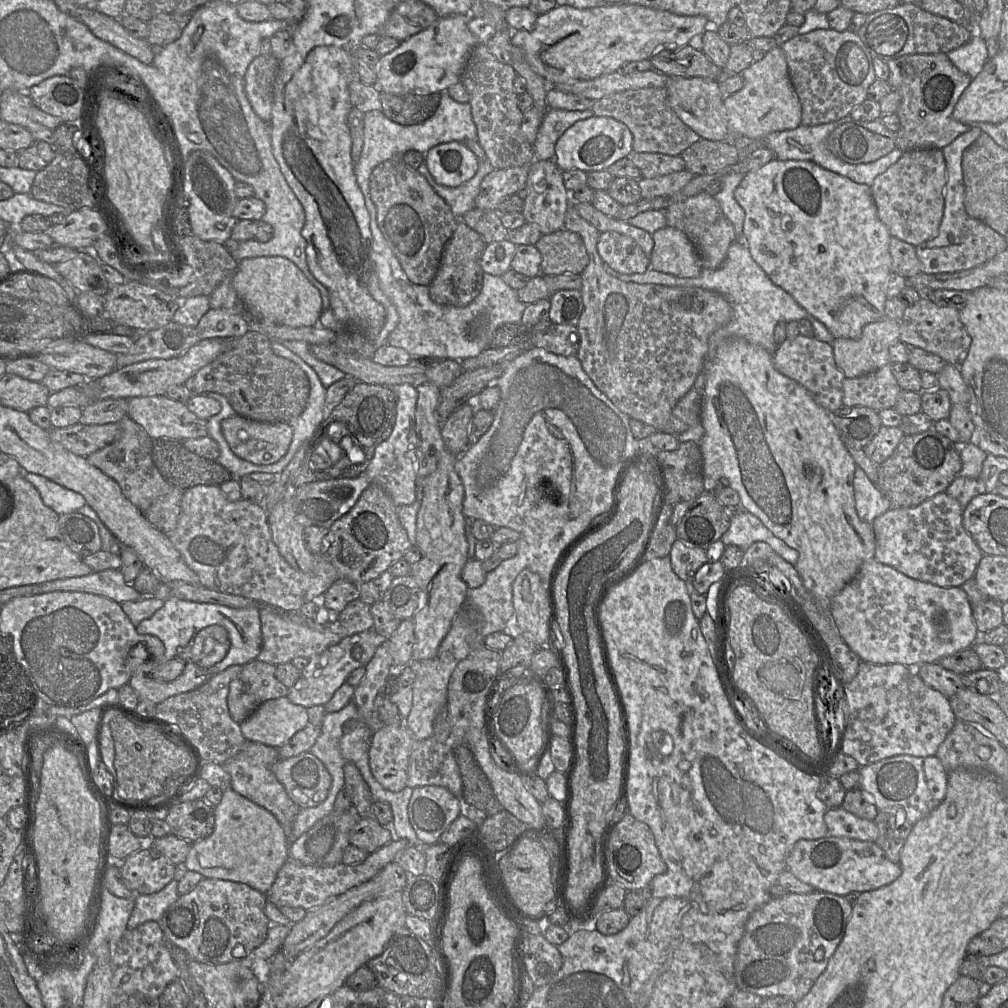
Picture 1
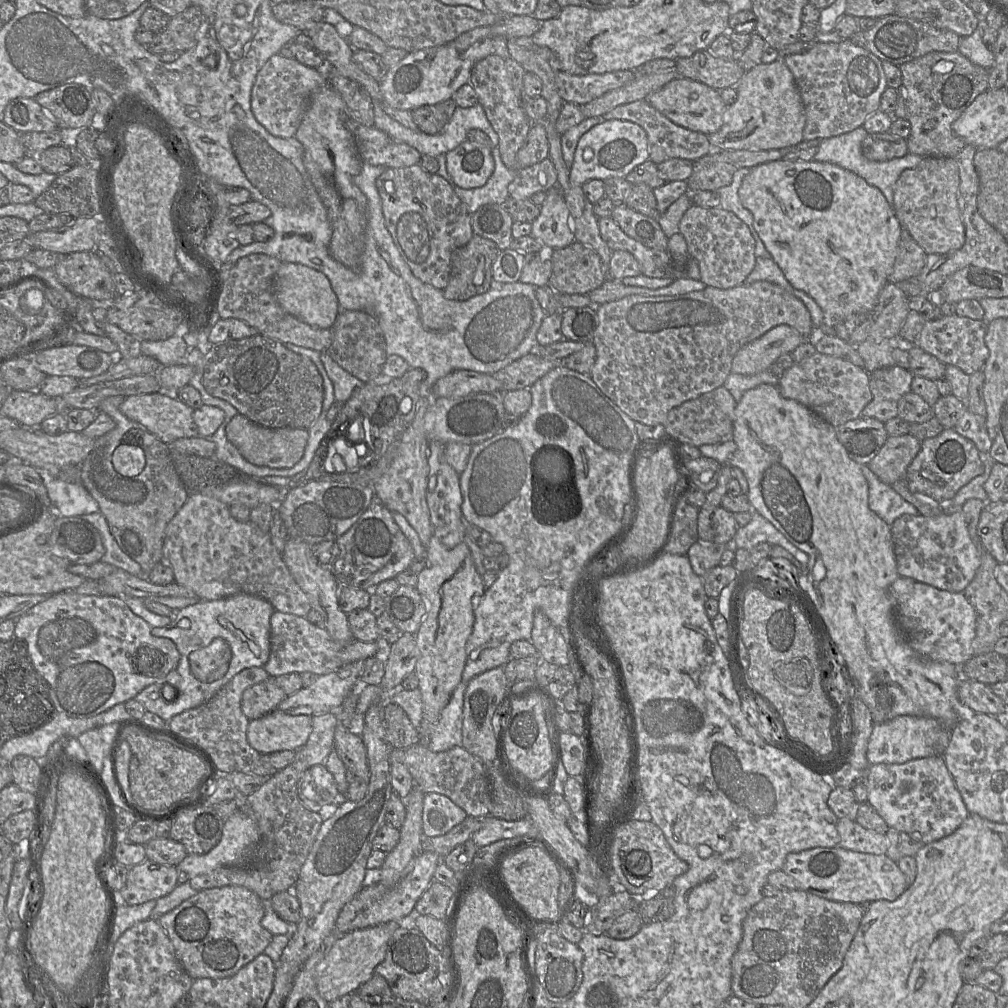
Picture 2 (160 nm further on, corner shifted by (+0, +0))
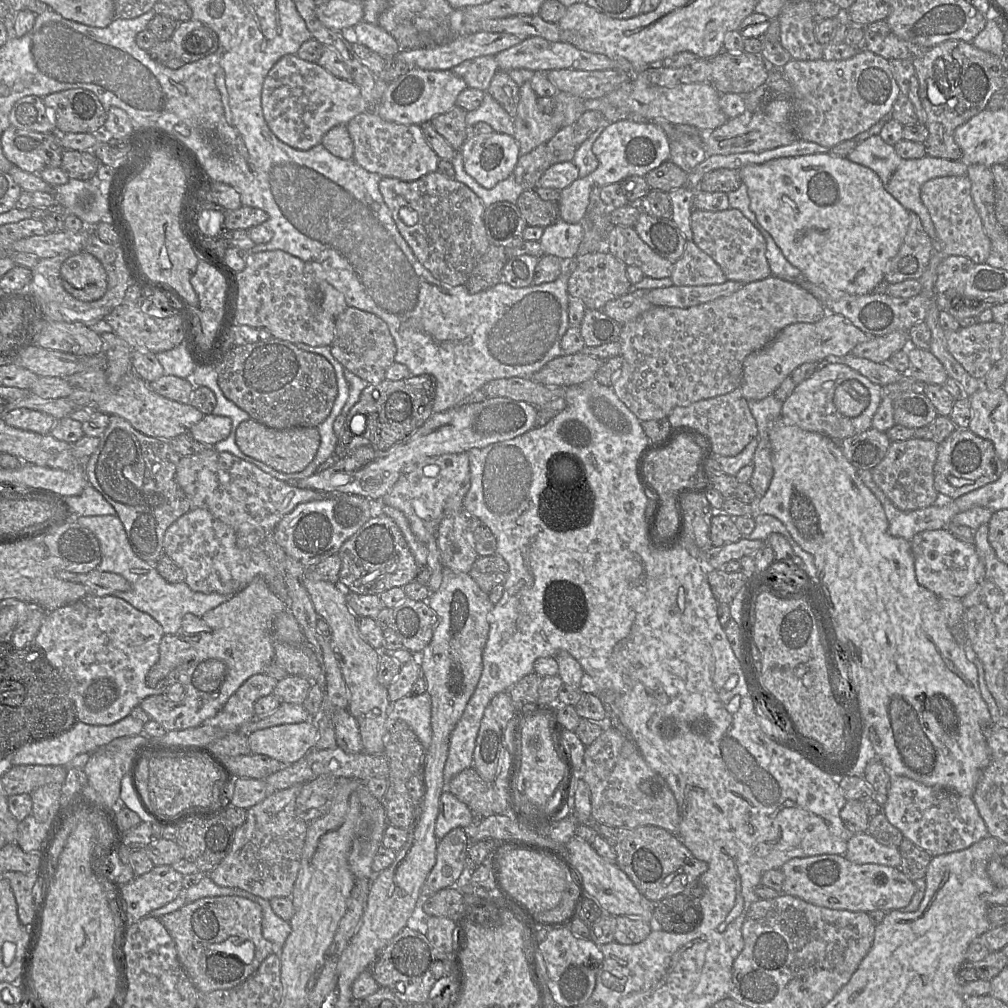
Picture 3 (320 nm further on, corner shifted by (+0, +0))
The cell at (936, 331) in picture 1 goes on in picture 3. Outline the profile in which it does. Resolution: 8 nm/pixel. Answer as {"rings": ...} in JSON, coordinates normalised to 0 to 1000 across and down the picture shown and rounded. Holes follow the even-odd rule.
{"rings":[[[986,318],[970,319],[963,323],[952,324],[947,328],[938,328],[942,351],[966,375],[974,377],[984,363],[993,355],[995,322]]]}

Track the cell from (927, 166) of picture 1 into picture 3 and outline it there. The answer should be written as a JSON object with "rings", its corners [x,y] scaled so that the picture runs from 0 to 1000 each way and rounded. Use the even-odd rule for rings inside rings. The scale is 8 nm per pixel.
{"rings":[[[938,175],[918,181],[913,189],[914,199],[920,206],[937,254],[956,254],[969,262],[978,262],[983,239],[963,194],[963,181],[959,175]]]}

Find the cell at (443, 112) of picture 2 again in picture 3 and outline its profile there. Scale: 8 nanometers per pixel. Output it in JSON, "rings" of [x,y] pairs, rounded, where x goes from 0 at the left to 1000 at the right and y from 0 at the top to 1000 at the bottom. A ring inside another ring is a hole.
{"rings":[[[451,104],[444,111],[434,114],[427,120],[432,130],[453,151],[456,151],[463,139],[462,112],[463,110]]]}

